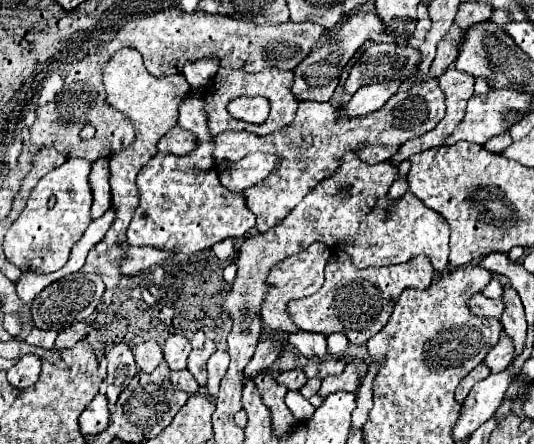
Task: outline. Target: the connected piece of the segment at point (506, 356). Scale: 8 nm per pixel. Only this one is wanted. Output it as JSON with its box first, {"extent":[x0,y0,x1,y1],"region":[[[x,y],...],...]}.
{"extent":[486,334,512,374],"region":[[[502,334],[498,344],[490,350],[490,354],[486,356],[486,366],[492,370],[492,374],[502,372],[512,360],[512,342],[508,342],[508,336]]]}

